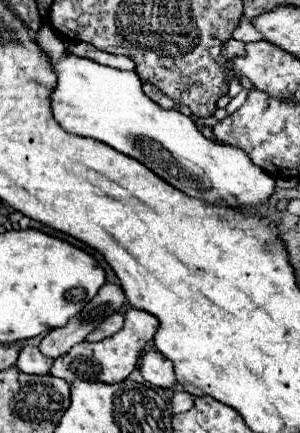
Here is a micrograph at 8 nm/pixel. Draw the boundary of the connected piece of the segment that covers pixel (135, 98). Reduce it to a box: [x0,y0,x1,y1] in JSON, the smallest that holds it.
[37,24,275,208]

